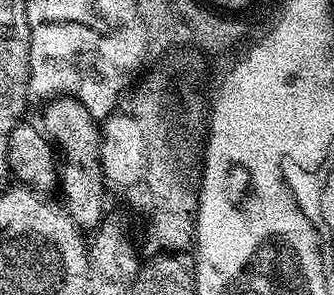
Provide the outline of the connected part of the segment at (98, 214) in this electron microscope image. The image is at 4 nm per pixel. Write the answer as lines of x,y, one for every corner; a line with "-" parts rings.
59,97
51,99
45,104
46,112
42,115
42,123
40,127
48,136
51,144
56,148
57,158
60,160
58,168
58,181
60,184
61,202
64,204
66,212
72,217
72,221
83,232
90,233
101,224
104,218
106,207
106,191
108,192
108,184
102,175
101,169
101,134
99,120
92,117
92,113
88,113
88,109
84,109
84,105
80,105
80,101
75,99
67,99

